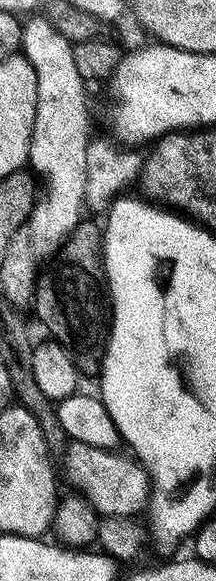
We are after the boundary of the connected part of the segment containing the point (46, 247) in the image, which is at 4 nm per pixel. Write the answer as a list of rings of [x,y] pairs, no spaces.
[[[31,16],[26,19],[22,28],[22,50],[33,63],[35,77],[38,79],[38,100],[35,108],[33,146],[28,163],[35,167],[36,172],[44,177],[43,189],[30,219],[24,225],[29,231],[30,247],[36,259],[51,258],[63,248],[63,244],[75,232],[76,221],[80,211],[84,209],[85,185],[87,181],[86,151],[90,142],[87,122],[85,120],[83,92],[85,78],[75,66],[73,47],[70,41],[55,31],[46,19]]]

